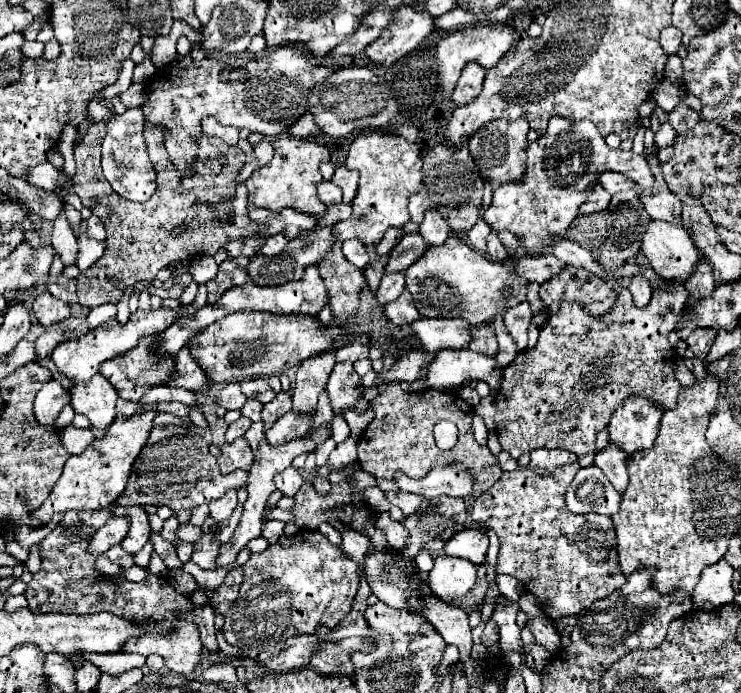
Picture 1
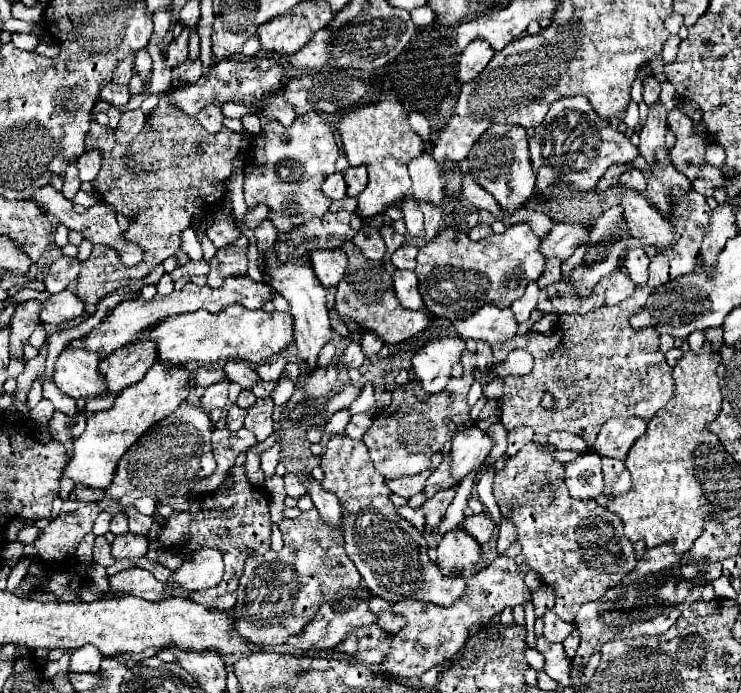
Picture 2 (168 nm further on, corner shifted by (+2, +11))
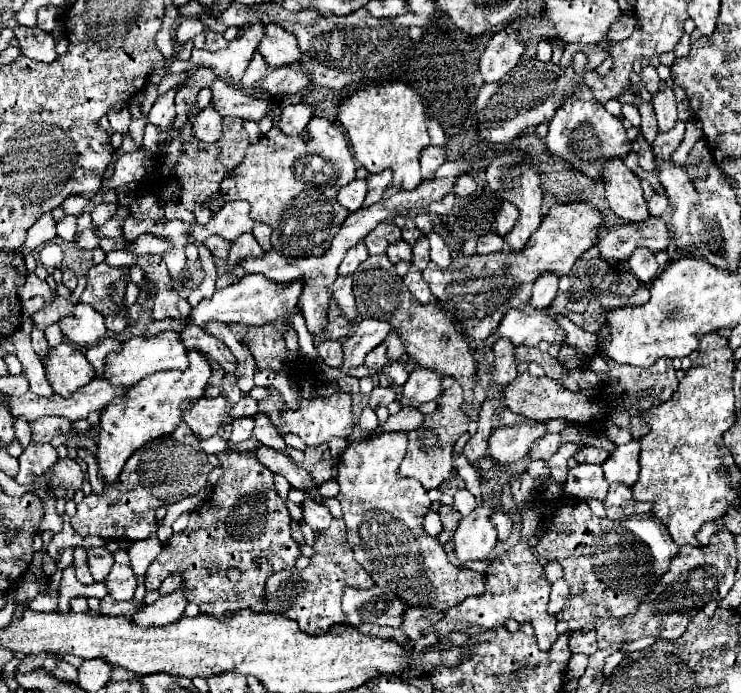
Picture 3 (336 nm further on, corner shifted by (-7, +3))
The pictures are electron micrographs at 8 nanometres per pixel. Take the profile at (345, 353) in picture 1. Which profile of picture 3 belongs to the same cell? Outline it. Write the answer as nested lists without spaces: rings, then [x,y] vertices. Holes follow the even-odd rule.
[[[397,332],[389,334],[389,340],[385,340],[385,344],[389,344],[389,358],[391,360],[401,360],[405,354],[405,344],[401,340],[401,336]]]

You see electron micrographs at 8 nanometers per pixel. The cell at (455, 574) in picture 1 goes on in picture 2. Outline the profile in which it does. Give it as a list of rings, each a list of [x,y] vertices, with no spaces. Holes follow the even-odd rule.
[[[458,528],[446,532],[436,550],[438,550],[436,566],[446,576],[474,568],[480,560],[480,552],[482,552],[480,546],[476,544],[476,540],[472,540],[472,536],[460,532]]]

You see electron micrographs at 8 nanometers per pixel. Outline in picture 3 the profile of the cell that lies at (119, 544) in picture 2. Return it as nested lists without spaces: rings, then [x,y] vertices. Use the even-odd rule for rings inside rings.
[[[115,564],[109,572],[109,576],[103,580],[103,584],[107,586],[107,594],[121,602],[121,600],[131,600],[133,594],[135,594],[135,588],[137,588],[137,578],[131,570],[131,566],[121,566],[121,564]]]

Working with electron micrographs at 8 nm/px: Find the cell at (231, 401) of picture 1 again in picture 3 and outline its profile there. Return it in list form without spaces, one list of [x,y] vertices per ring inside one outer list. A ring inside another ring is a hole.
[[[223,396],[217,398],[201,398],[191,408],[183,412],[183,422],[193,430],[195,436],[209,438],[219,432],[221,418],[227,414],[227,400]]]

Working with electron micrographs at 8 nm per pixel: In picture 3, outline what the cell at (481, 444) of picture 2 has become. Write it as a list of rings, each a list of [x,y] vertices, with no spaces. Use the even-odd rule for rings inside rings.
[[[527,420],[521,424],[513,424],[509,428],[499,428],[489,438],[489,454],[501,464],[509,466],[517,460],[521,460],[531,444],[537,438],[543,438],[547,434],[547,424],[539,420]]]

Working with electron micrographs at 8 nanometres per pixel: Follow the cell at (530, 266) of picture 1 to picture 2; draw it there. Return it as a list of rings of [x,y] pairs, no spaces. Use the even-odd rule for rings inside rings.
[[[556,224],[556,228],[540,242],[540,254],[544,258],[560,258],[564,262],[586,240],[588,240],[588,226]]]

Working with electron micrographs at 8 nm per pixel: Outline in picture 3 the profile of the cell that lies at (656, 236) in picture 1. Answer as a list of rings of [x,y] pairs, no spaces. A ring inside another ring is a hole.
[[[615,156],[607,160],[601,178],[609,206],[619,218],[633,224],[641,224],[649,218],[639,178],[625,166],[623,158]]]

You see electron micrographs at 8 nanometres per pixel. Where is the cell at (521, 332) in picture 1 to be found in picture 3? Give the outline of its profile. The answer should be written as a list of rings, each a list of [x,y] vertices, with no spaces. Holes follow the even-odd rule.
[[[553,272],[541,274],[535,280],[533,296],[531,296],[531,302],[533,302],[535,308],[543,310],[543,308],[547,308],[553,302],[553,298],[557,296],[557,282],[559,282],[559,276],[553,274]]]

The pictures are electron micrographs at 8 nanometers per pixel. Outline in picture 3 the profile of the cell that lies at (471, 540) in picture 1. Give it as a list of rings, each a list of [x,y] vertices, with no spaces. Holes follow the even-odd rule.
[[[494,512],[491,516],[491,523],[497,530],[498,541],[503,542],[508,539],[513,529],[513,521],[508,513]]]

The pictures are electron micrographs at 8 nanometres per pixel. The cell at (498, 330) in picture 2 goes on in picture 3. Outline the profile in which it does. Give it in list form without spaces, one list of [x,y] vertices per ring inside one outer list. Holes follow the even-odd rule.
[[[521,304],[525,310],[515,308],[503,316],[497,332],[499,336],[511,338],[513,344],[519,346],[537,346],[541,340],[549,344],[565,344],[563,328],[545,316],[543,310],[537,310],[533,304]]]

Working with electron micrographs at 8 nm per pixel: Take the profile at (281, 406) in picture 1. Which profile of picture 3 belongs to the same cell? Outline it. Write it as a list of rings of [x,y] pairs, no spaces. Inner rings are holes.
[[[257,414],[255,416],[255,430],[253,430],[255,438],[263,444],[263,446],[269,446],[269,448],[275,448],[279,452],[285,452],[285,442],[281,438],[281,434],[277,432],[277,428],[273,426],[273,422],[265,416],[265,414]]]

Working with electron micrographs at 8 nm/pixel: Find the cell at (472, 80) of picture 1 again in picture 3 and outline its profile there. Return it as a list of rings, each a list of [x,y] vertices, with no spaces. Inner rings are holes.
[[[503,30],[497,32],[489,40],[479,62],[485,82],[501,80],[507,72],[511,72],[519,64],[523,54],[525,54],[525,40],[521,40],[517,32],[515,34],[507,34]]]

